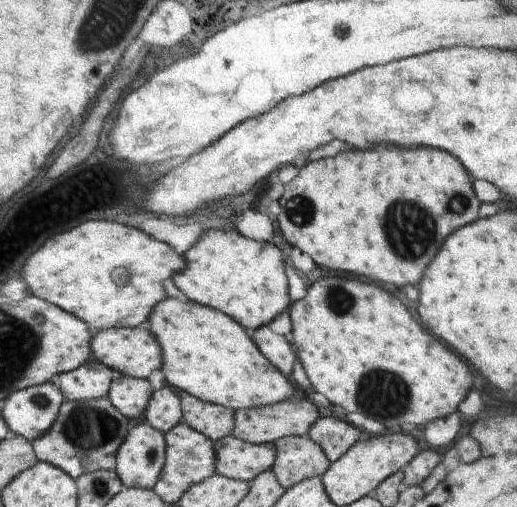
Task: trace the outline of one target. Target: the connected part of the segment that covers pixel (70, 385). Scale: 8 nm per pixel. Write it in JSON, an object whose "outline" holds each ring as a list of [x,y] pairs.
{"outline":[[[100,361],[84,362],[82,366],[78,366],[78,368],[59,376],[60,390],[64,398],[69,401],[101,399],[107,396],[112,381],[118,377],[119,374],[117,371],[108,368],[108,366],[104,366]]]}

